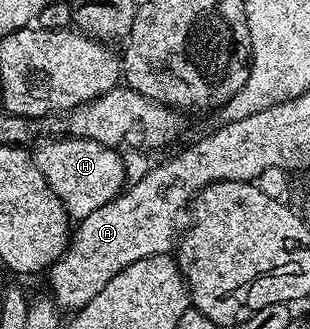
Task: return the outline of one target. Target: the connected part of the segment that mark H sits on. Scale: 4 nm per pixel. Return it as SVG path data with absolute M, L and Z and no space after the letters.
M52 137L49 140L49 143L41 142L35 148L36 167L73 220L90 217L94 209L102 209L102 205L115 199L124 190L126 159L123 154L119 155L121 152L117 148L103 147L93 139Z

